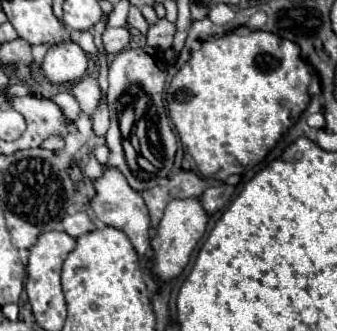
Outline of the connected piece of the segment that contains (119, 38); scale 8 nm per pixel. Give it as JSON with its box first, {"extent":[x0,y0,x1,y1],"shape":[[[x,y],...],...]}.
{"extent":[102,28,130,54],"shape":[[[106,28],[102,34],[102,42],[108,54],[118,54],[128,46],[130,32],[126,28]]]}

